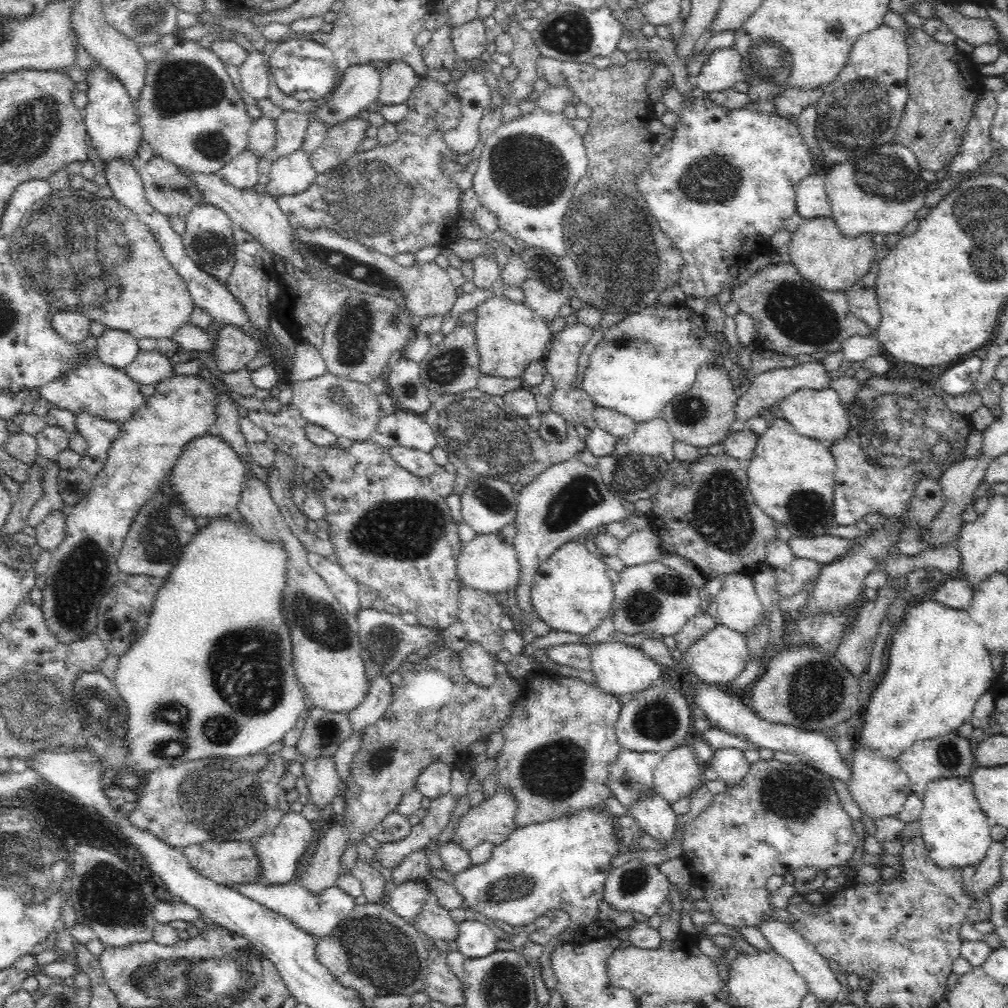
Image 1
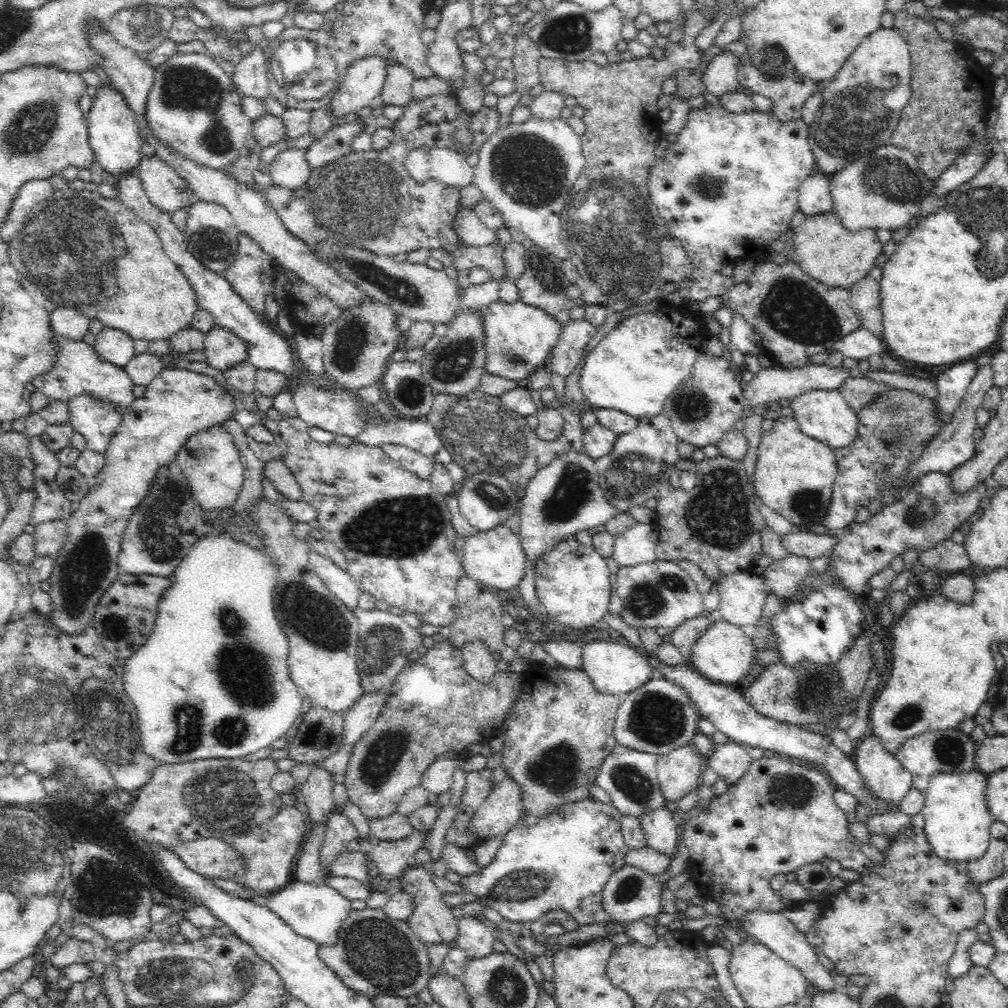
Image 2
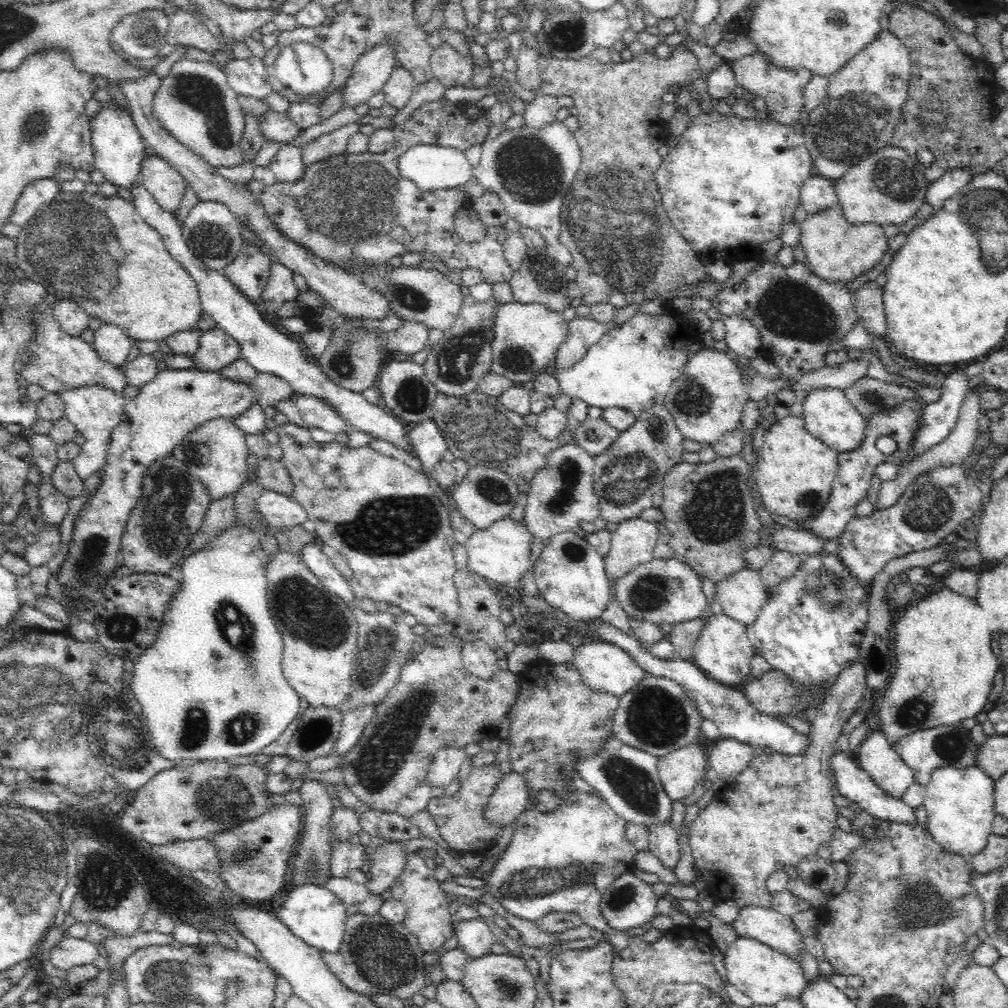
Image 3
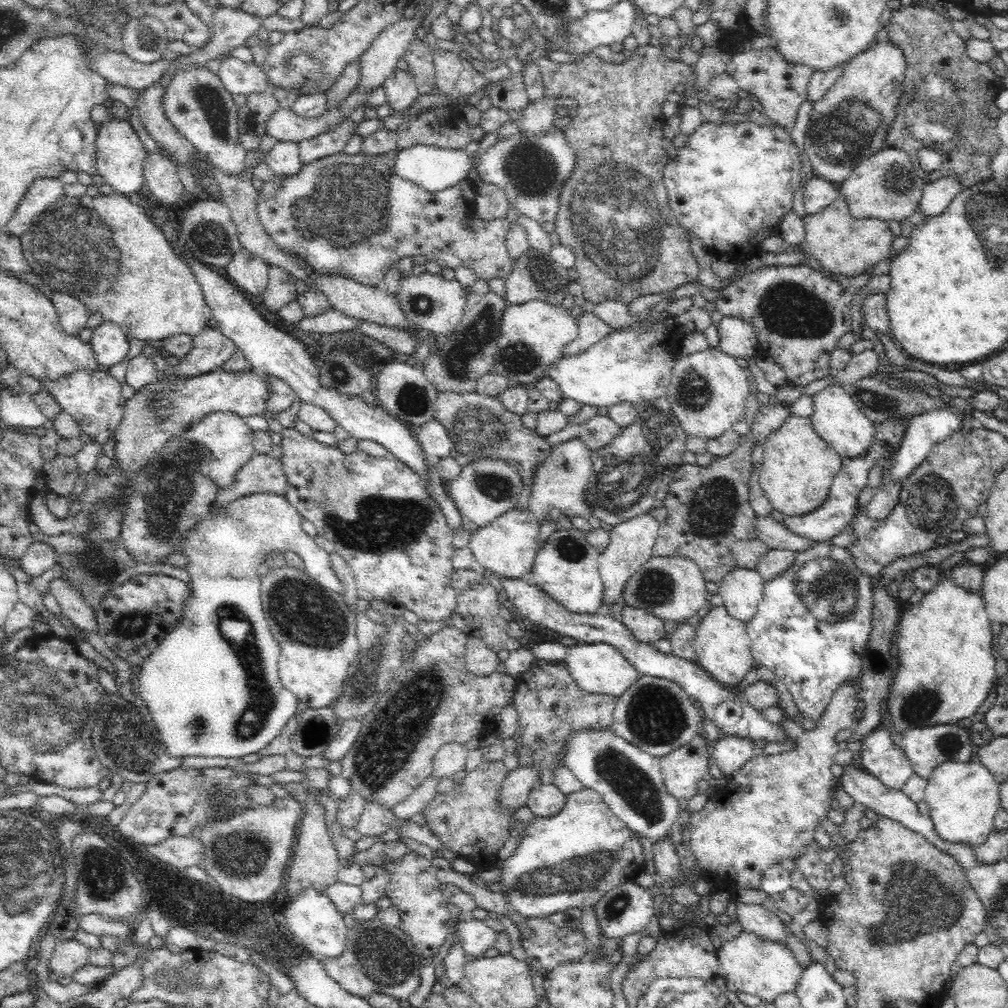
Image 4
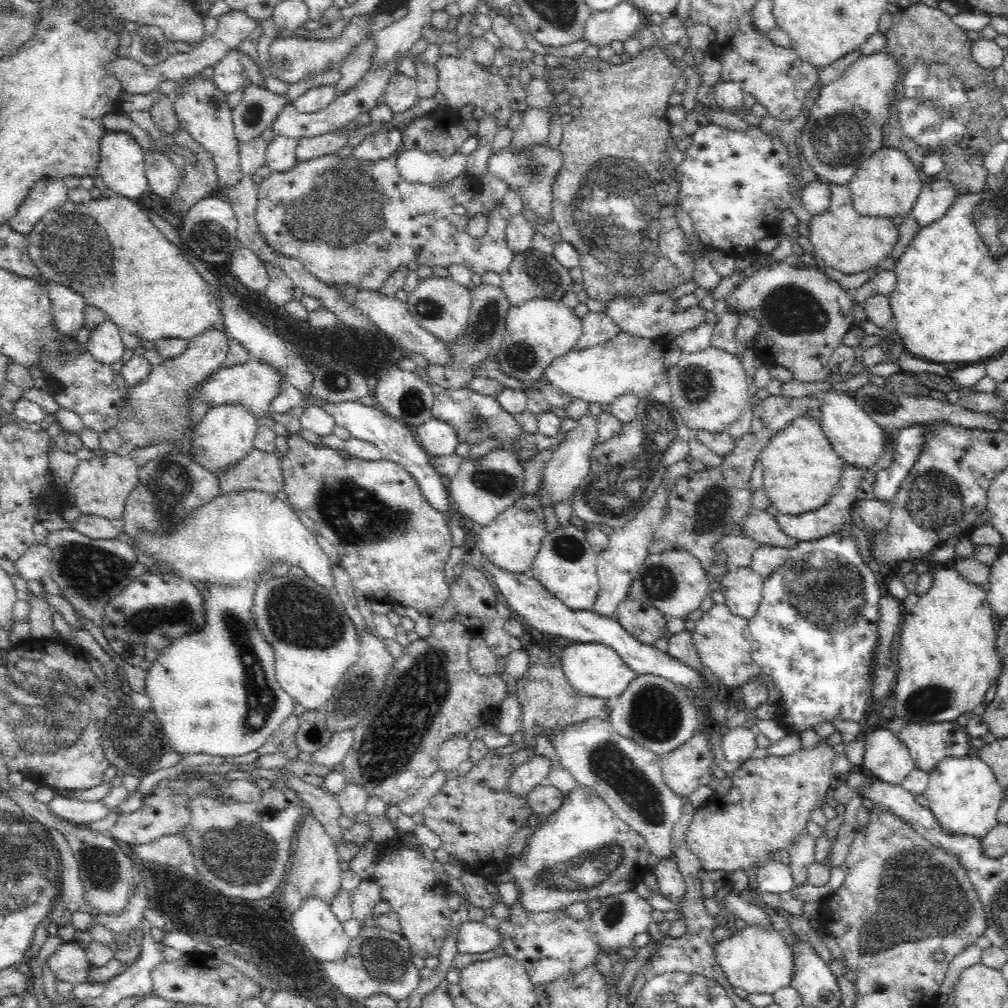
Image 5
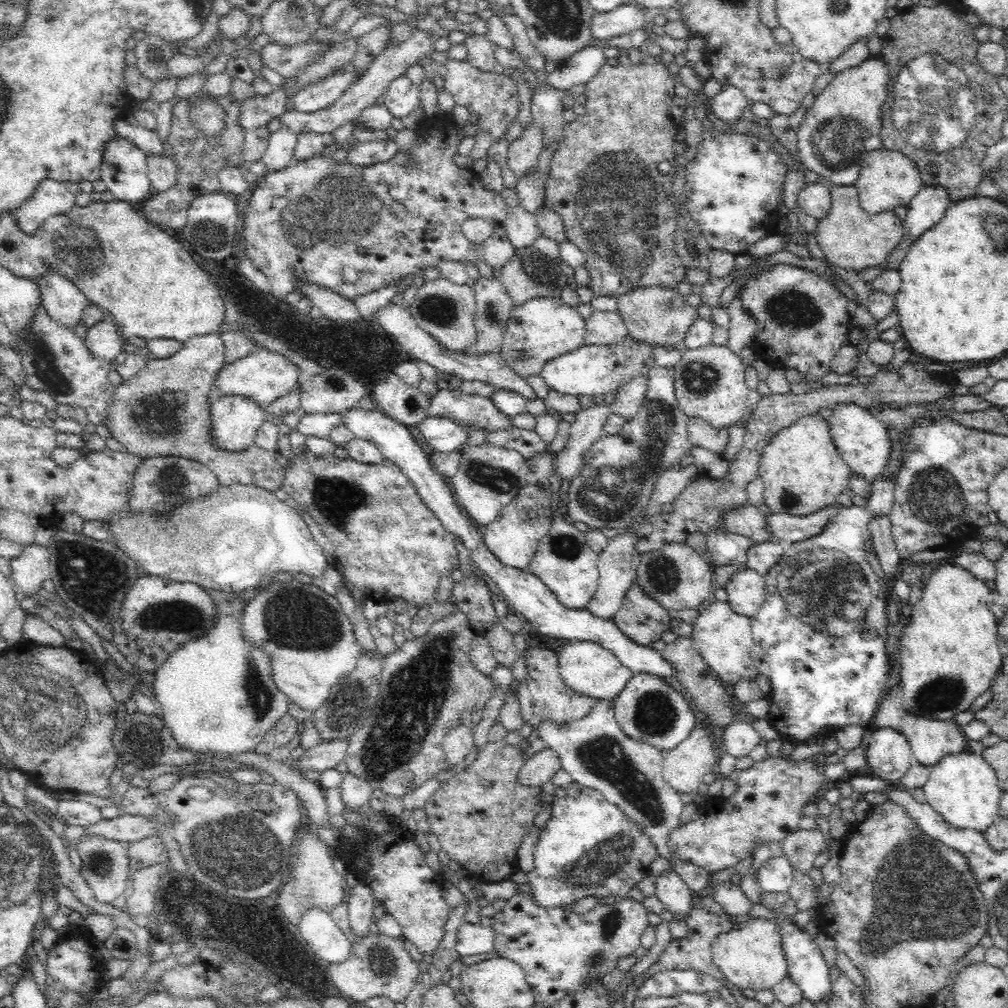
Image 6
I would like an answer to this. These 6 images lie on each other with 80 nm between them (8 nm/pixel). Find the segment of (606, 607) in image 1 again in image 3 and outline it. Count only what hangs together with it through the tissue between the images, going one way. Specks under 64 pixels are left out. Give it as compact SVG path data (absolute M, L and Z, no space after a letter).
M574 531L555 534L534 565L535 582L542 599L566 615L570 620L590 622L601 618L614 595L606 574L604 558Z

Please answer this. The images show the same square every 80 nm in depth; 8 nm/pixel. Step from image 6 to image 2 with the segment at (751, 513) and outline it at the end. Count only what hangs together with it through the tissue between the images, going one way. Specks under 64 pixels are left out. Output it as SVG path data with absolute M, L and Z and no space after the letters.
M794 530L792 533L780 534L782 546L790 555L801 556L814 560L821 556L833 554L838 544L839 535L819 535L808 531Z

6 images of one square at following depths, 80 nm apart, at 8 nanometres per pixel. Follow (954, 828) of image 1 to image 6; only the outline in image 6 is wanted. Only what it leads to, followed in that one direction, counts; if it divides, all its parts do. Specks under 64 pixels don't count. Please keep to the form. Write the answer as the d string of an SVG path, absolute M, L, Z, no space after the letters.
M962 752L942 757L932 768L926 784L923 786L927 803L942 815L945 822L957 828L957 830L976 830L983 835L986 830L999 819L999 806L1003 790L998 784L997 774L989 762L982 758L981 754Z

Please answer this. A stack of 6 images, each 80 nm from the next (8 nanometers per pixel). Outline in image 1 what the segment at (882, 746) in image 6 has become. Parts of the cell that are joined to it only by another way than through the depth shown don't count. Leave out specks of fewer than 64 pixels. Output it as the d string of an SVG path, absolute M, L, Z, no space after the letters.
M866 746L855 747L850 762L850 782L844 782L852 799L858 804L862 814L874 822L882 818L892 818L903 809L906 799L912 794L908 777L898 761L886 759Z

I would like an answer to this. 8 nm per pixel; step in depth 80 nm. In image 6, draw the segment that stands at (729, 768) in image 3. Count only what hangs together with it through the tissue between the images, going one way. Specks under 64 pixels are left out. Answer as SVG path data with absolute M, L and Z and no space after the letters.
M736 720L723 730L723 748L735 759L748 756L760 744L758 732L745 721Z

